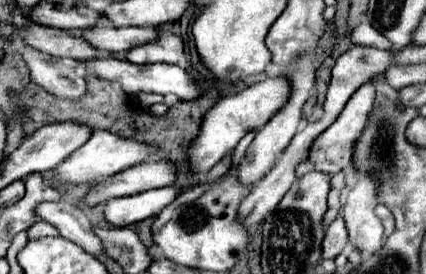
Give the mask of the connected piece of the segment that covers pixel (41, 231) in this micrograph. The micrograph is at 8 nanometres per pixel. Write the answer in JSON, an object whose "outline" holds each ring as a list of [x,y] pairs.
{"outline":[[[38,220],[28,230],[28,240],[38,240],[38,238],[46,238],[46,236],[58,236],[58,230],[54,230],[54,226],[50,226],[44,220]]]}

